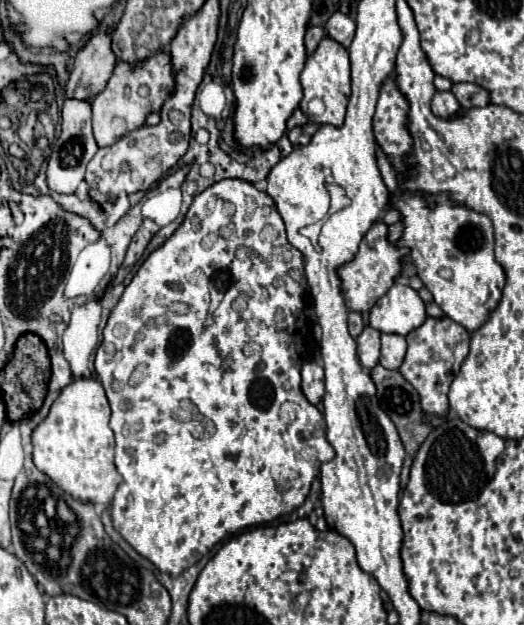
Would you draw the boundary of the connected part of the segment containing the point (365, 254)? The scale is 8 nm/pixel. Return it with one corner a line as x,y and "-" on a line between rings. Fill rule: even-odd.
378,220
370,226
370,232
360,242
358,254
354,256
352,262
344,264
338,270
338,276
342,280
342,296
346,300
346,308
354,312
368,312
380,296
388,292
388,288
394,284
398,274
402,272
402,260
408,256
408,248
396,246
388,240
388,226

